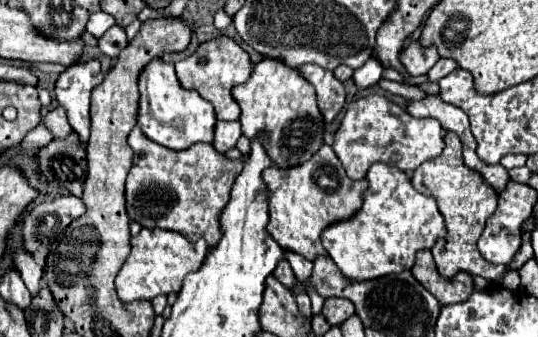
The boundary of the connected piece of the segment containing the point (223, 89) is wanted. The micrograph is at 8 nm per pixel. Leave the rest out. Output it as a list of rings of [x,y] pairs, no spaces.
[[[218,35],[210,41],[204,41],[198,45],[198,49],[188,55],[186,59],[176,63],[176,73],[186,89],[196,89],[202,99],[210,101],[214,105],[216,117],[222,121],[236,121],[240,117],[240,107],[236,99],[232,97],[230,89],[238,83],[244,83],[252,73],[252,61],[250,55],[228,35]]]

